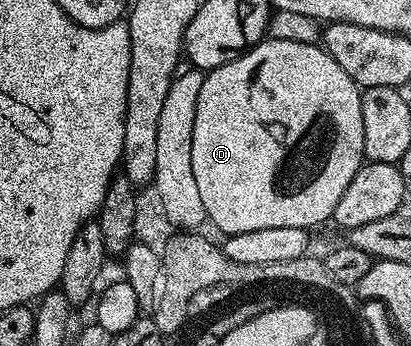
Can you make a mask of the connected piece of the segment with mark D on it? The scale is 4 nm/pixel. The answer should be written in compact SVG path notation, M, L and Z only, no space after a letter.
M264 38L256 47L251 47L233 61L202 76L197 93L197 113L193 117L191 160L193 178L197 181L198 191L201 192L201 202L205 205L210 226L213 225L217 230L223 231L224 236L249 233L253 229L281 229L284 225L314 229L318 223L330 220L334 216L337 201L341 201L341 193L349 189L349 181L353 181L353 177L365 162L361 125L361 88L359 84L353 82L349 73L345 73L345 69L341 69L341 65L337 65L337 61L333 61L331 54L319 43Z

